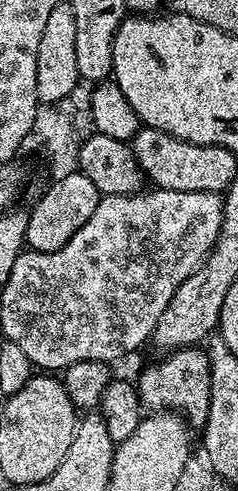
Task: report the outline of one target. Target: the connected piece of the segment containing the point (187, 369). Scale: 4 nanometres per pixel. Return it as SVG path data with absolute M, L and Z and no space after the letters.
M200 347L178 348L170 352L164 358L157 358L154 364L149 364L141 372L141 377L135 380L138 396L141 397L142 405L153 410L172 410L180 414L194 429L204 429L207 422L207 410L211 402L211 378L209 377L209 354Z

